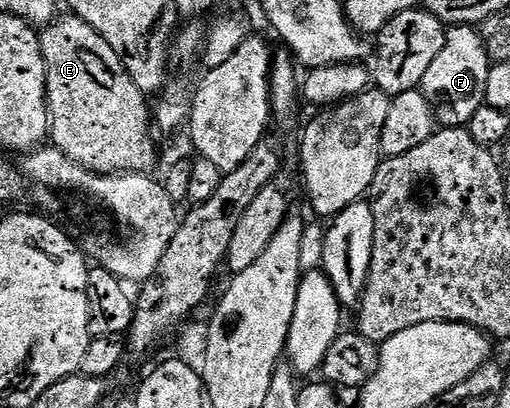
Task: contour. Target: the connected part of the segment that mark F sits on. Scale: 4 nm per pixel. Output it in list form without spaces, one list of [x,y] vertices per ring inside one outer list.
[[[451,26],[446,29],[443,48],[435,56],[431,68],[427,68],[420,84],[420,92],[429,101],[433,117],[442,127],[468,127],[471,116],[485,105],[487,92],[487,72],[491,59],[480,29],[473,26]]]

